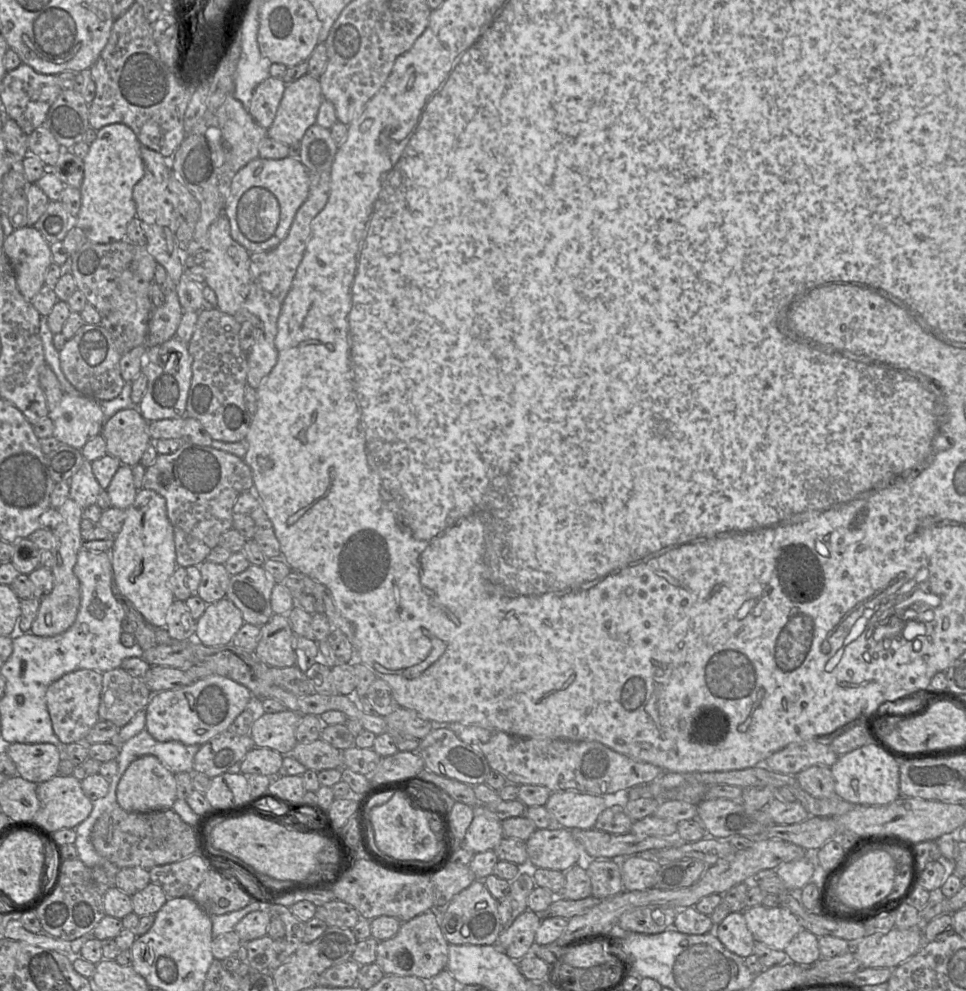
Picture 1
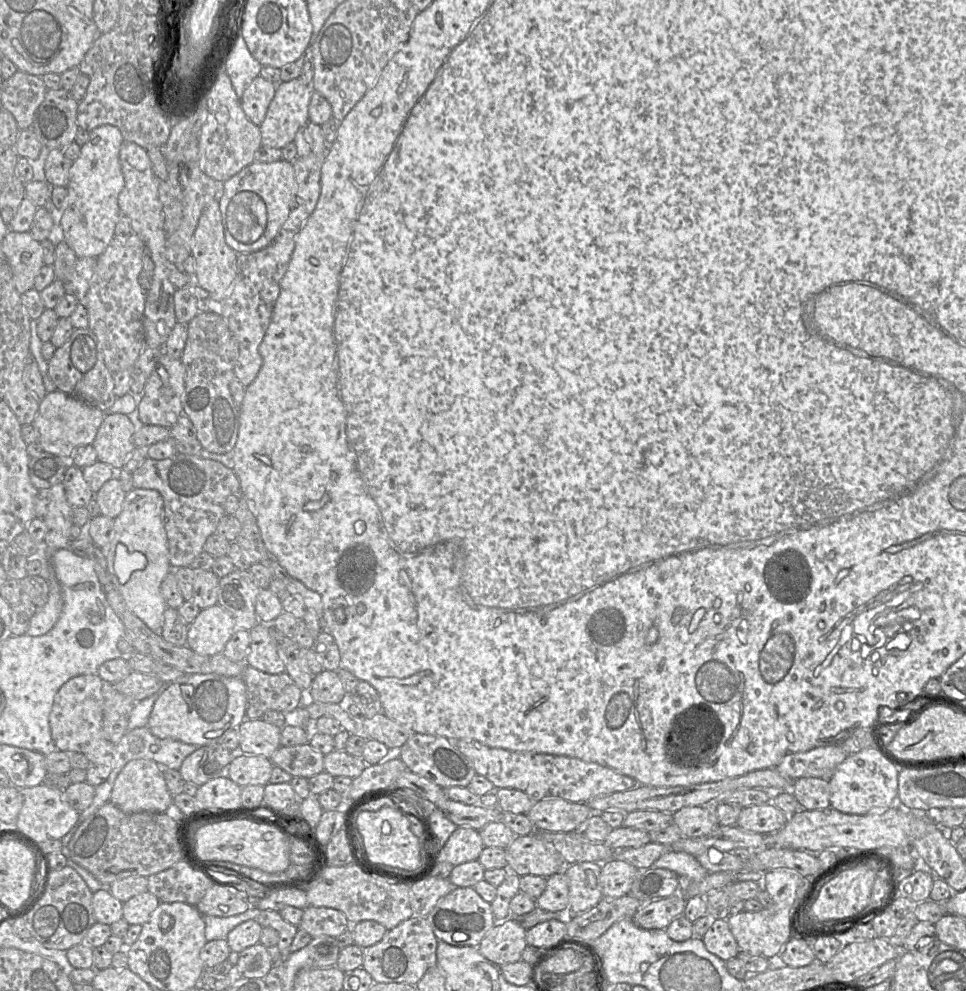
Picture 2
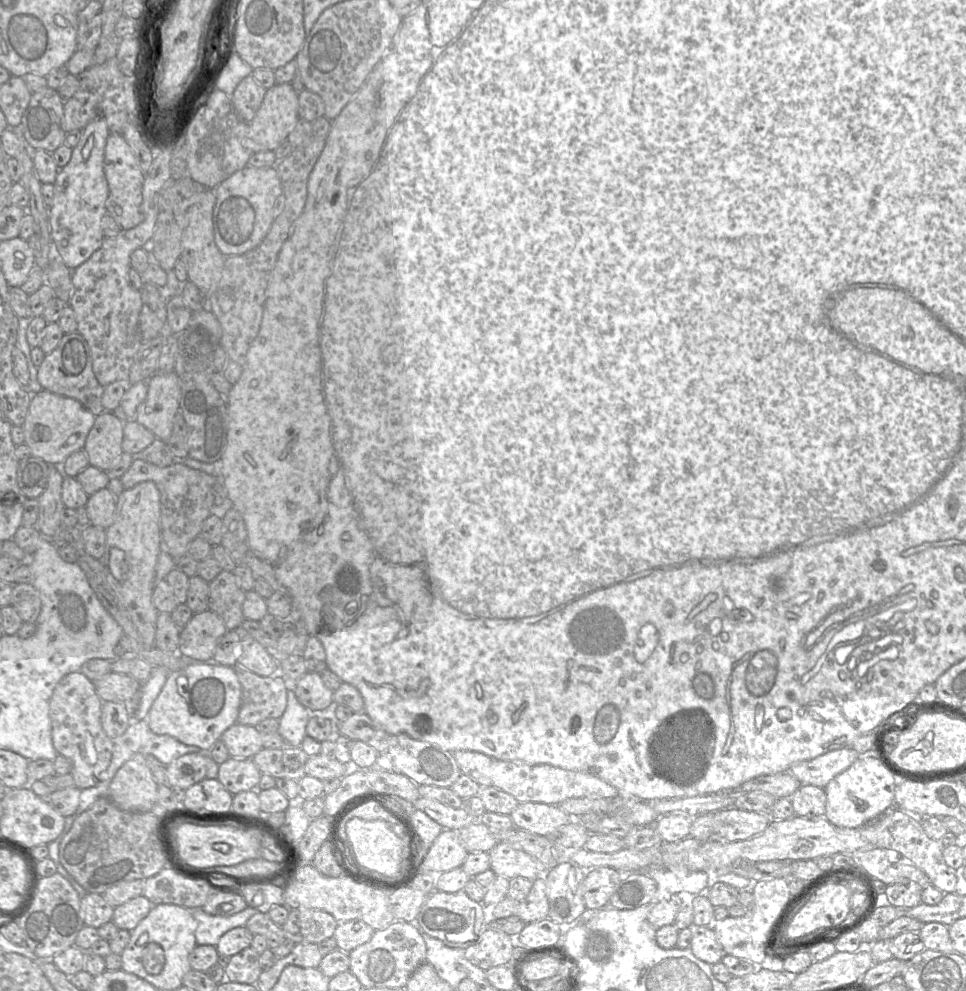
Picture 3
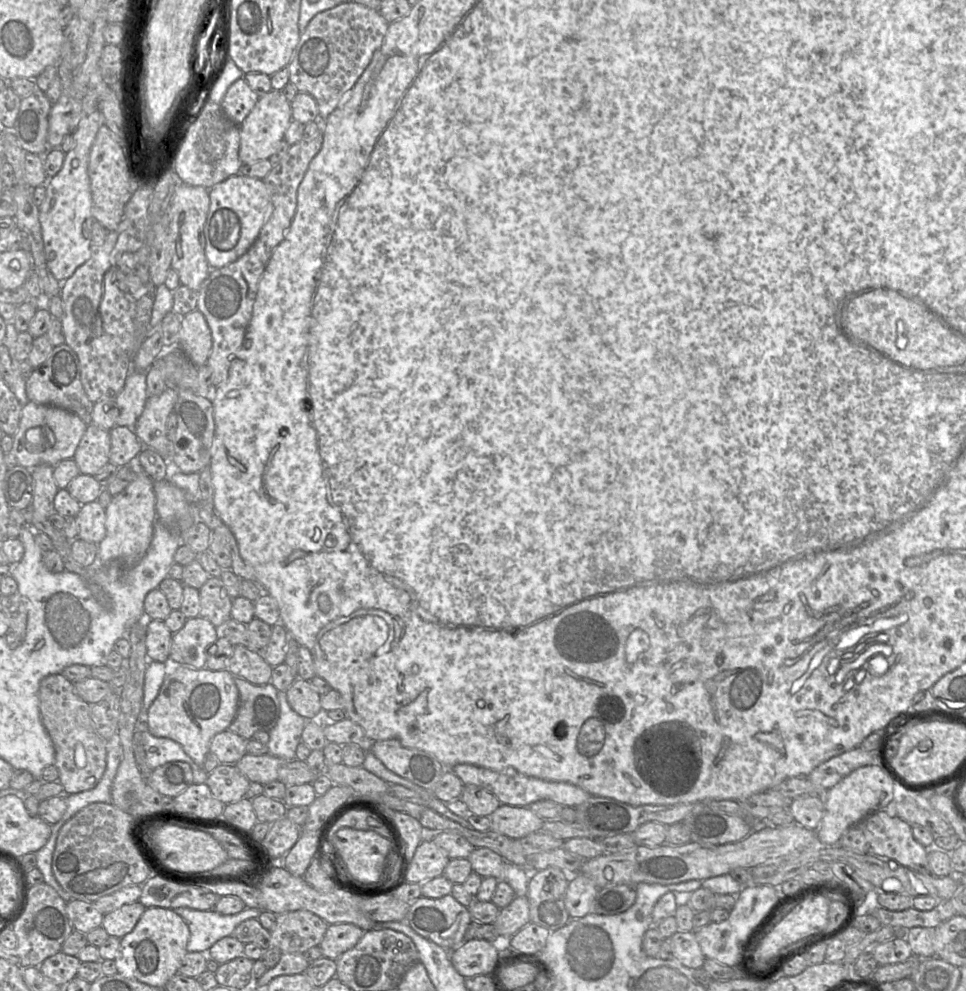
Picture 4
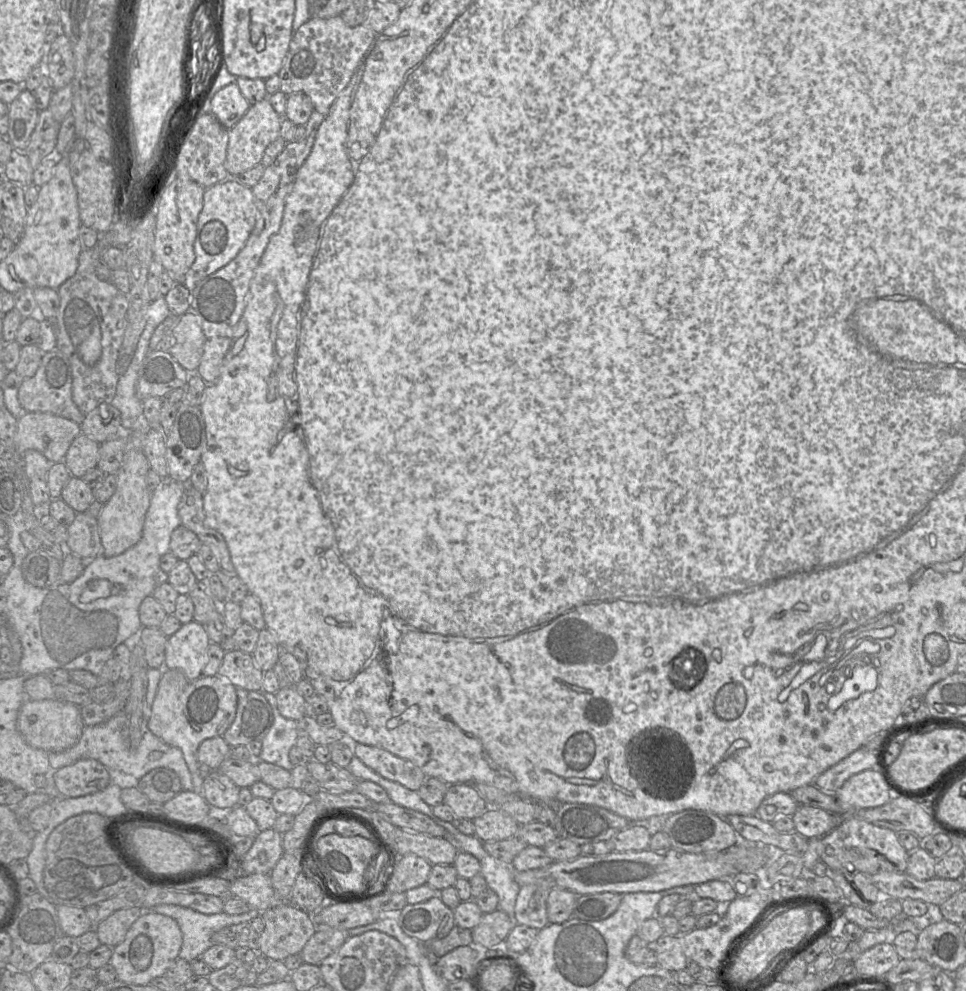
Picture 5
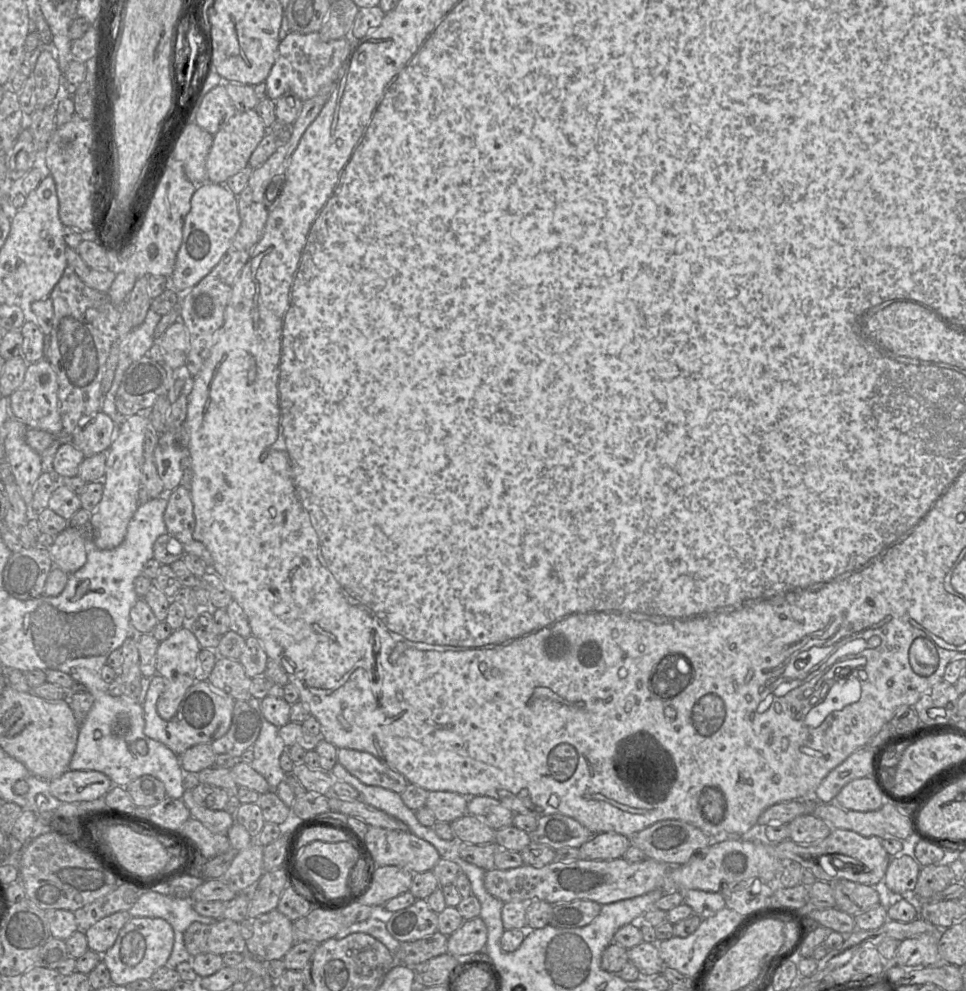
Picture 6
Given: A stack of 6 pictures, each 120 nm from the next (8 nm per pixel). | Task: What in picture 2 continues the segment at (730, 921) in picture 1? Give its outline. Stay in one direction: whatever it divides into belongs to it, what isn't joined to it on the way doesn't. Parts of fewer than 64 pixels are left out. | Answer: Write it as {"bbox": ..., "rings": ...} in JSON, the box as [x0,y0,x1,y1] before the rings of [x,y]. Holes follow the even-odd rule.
{"bbox":[702,919,740,961],"rings":[[[717,919],[707,930],[702,941],[710,953],[723,961],[735,958],[740,953],[738,944],[730,931],[727,919]]]}

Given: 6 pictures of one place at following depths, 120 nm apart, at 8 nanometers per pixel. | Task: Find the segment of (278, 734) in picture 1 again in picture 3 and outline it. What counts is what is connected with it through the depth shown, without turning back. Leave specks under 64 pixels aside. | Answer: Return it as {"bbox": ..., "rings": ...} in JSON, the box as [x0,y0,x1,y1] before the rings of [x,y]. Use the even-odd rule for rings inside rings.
{"bbox":[220,723,263,759],"rings":[[[235,723],[223,733],[220,740],[225,744],[230,757],[252,759],[263,749],[263,734],[256,726]]]}

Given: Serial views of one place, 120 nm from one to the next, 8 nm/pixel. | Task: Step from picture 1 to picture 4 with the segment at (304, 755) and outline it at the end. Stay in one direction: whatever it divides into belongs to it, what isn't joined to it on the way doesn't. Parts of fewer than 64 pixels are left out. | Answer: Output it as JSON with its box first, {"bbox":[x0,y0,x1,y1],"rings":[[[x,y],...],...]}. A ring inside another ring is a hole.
{"bbox":[235,754,289,785],"rings":[[[246,754],[235,766],[250,782],[258,782],[264,785],[278,780],[278,770],[285,762],[289,761],[284,761],[270,754]]]}

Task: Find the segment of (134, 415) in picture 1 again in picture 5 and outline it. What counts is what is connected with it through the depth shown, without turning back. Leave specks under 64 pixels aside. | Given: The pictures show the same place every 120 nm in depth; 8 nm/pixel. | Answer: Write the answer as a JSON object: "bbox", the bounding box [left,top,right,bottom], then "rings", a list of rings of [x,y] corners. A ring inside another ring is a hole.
{"bbox":[63,433,99,477],"rings":[[[83,433],[72,441],[63,460],[72,477],[82,477],[97,466],[99,447],[98,442]]]}

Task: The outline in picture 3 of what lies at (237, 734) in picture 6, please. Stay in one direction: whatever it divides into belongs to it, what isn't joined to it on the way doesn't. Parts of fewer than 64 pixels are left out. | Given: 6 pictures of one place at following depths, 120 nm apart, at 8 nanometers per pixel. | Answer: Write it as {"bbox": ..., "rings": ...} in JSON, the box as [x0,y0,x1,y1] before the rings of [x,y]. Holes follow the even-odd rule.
{"bbox":[233,667,288,726],"rings":[[[233,667],[242,689],[237,723],[257,726],[269,718],[280,719],[287,707],[288,683],[281,675],[259,676],[243,667]]]}

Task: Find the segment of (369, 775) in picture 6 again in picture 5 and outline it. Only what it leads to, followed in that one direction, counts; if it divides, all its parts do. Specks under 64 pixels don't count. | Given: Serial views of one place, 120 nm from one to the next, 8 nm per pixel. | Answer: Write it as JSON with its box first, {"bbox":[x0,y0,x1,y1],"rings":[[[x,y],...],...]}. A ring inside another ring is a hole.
{"bbox":[353,744,434,791],"rings":[[[353,744],[353,752],[355,757],[380,776],[413,791],[417,791],[427,778],[434,778],[427,777],[412,762],[377,746]]]}

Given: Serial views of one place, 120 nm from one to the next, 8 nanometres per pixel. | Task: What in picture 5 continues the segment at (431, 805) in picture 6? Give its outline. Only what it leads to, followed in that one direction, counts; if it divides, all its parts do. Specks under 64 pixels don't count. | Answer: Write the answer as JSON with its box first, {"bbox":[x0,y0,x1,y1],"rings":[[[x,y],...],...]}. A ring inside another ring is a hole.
{"bbox":[442,783,489,820],"rings":[[[464,783],[451,784],[442,803],[450,807],[457,818],[471,820],[489,808],[475,786]]]}

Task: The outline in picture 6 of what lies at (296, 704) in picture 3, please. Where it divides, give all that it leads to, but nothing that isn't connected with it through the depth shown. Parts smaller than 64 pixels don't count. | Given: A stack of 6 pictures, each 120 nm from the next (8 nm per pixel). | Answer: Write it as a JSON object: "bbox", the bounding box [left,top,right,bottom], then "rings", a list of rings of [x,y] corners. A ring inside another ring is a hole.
{"bbox":[250,721,286,789],"rings":[[[264,721],[253,744],[254,759],[250,766],[265,778],[271,789],[275,789],[286,776],[279,763],[280,756],[286,749],[278,734],[278,727]]]}

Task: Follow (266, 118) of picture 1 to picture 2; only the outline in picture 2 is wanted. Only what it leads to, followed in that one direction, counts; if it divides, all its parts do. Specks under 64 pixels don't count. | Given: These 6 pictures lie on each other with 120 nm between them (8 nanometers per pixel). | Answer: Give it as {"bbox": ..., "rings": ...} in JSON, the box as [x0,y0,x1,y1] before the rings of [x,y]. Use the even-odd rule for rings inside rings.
{"bbox":[240,76,276,127],"rings":[[[258,76],[245,89],[240,98],[244,113],[258,127],[265,119],[268,107],[274,98],[276,86],[263,77]]]}

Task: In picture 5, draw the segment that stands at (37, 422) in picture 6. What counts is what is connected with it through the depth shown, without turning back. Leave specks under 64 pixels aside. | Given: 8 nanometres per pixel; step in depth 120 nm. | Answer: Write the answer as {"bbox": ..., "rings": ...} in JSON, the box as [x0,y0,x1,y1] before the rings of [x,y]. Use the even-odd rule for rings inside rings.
{"bbox":[18,349,85,425],"rings":[[[58,349],[46,351],[37,371],[18,387],[18,402],[26,412],[48,412],[72,420],[79,425],[85,414],[72,398],[72,371],[66,356]]]}

